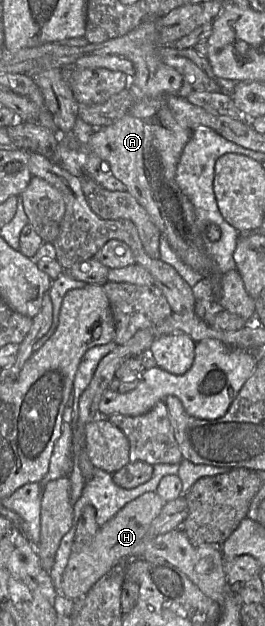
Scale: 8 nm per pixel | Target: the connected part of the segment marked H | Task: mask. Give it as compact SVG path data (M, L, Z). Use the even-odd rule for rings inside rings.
M146 492L127 503L113 518L100 526L91 541L86 544L73 543L60 594L72 600L82 598L103 575L122 561L165 560L182 571L207 597L221 604L229 585L218 545L193 545L181 528L147 537L151 523L158 517L164 504L157 492Z

